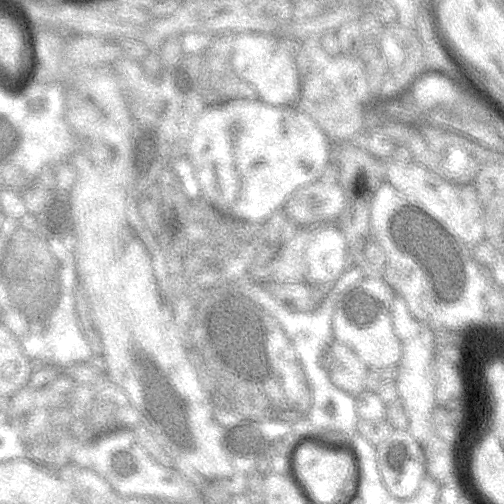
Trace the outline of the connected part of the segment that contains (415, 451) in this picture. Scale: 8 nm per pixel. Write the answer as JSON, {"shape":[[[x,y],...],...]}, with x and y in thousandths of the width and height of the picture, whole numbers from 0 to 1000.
{"shape":[[[784,851],[770,871],[746,885],[746,915],[764,966],[780,986],[794,992],[817,988],[845,942],[841,895],[810,853]]]}

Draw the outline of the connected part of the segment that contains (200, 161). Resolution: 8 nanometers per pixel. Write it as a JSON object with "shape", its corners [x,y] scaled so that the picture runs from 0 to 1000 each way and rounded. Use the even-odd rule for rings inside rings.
{"shape":[[[514,194],[468,196],[411,210],[387,244],[373,313],[403,393],[429,415],[478,437],[524,440],[585,377],[633,353],[653,323],[655,296],[657,280],[633,248],[587,210],[542,210]]]}

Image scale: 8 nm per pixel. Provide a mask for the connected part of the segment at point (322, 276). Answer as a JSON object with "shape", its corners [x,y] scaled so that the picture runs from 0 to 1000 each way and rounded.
{"shape":[[[667,444],[649,446],[633,456],[605,498],[607,560],[669,558],[685,538],[687,498],[685,472]]]}

